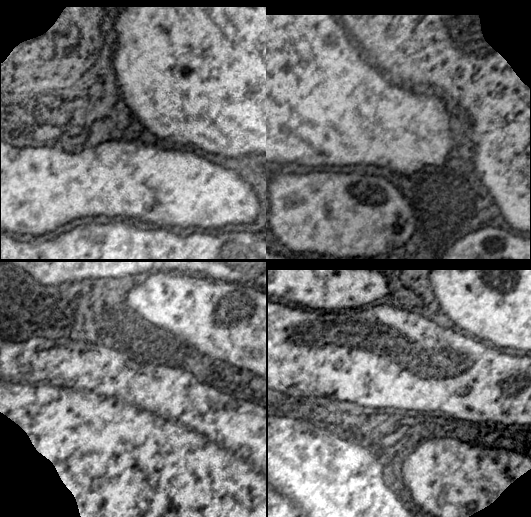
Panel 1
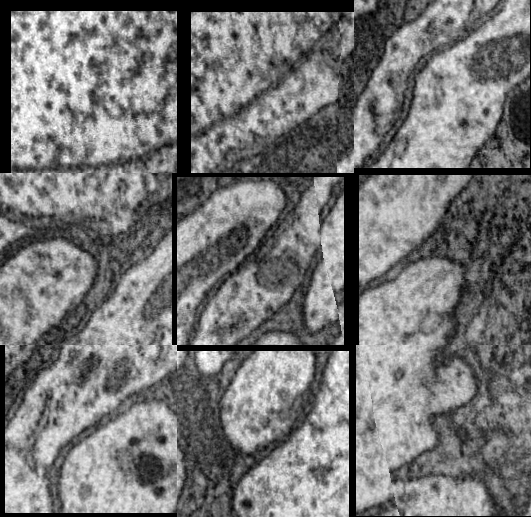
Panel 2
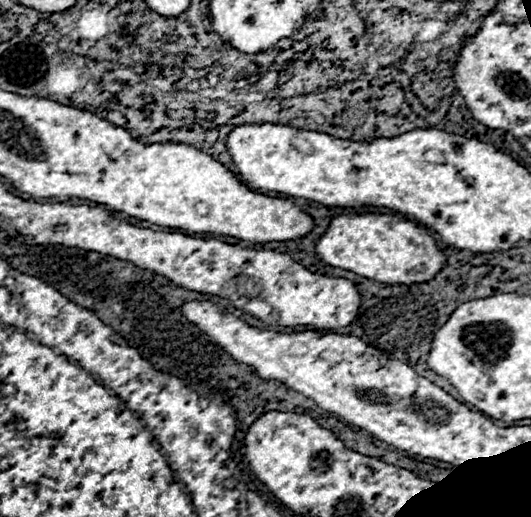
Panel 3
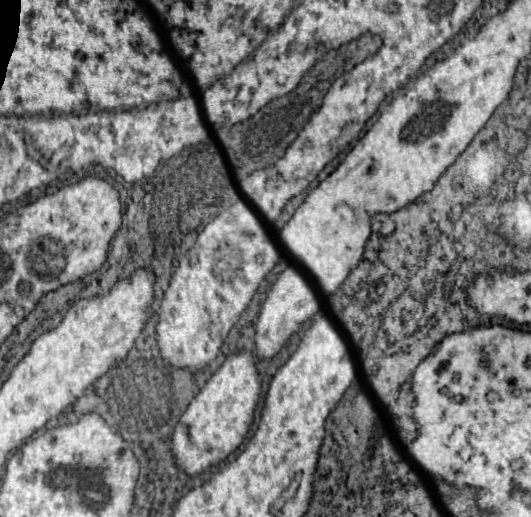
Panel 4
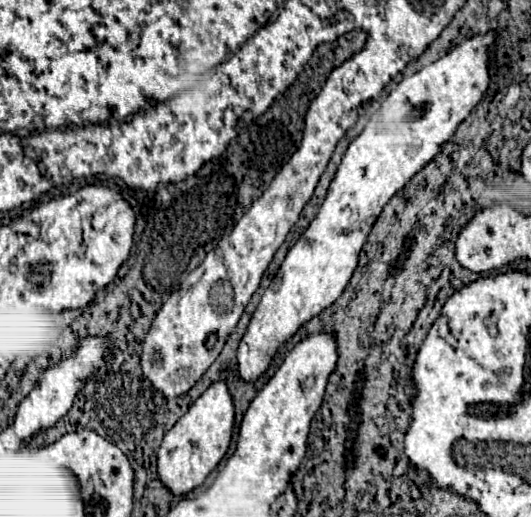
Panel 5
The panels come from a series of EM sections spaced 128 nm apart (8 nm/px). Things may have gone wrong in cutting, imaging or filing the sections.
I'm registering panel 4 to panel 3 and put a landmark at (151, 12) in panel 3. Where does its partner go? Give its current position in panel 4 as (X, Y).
(516, 289)

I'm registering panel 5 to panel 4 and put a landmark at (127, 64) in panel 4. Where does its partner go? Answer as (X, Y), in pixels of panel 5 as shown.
(105, 79)

